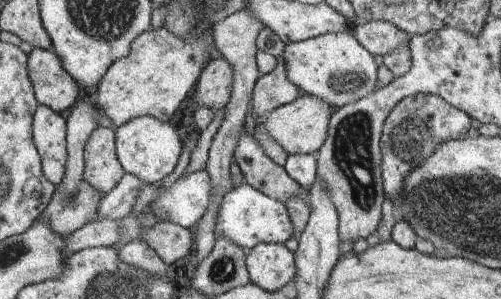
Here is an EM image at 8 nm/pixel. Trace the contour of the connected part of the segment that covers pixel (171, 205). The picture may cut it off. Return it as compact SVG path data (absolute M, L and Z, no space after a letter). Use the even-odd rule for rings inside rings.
M206 169L182 176L148 204L159 218L173 221L188 229L205 216L211 198L211 178Z

